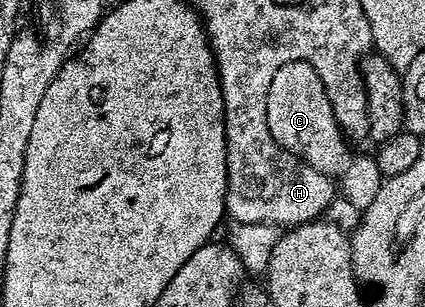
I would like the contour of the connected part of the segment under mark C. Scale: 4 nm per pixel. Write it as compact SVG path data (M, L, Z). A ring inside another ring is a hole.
M290 61L272 76L268 91L267 120L272 138L276 138L282 149L333 178L341 195L352 202L352 206L365 210L372 198L376 198L384 179L378 169L378 161L350 152L351 145L334 116L326 88L309 61Z

